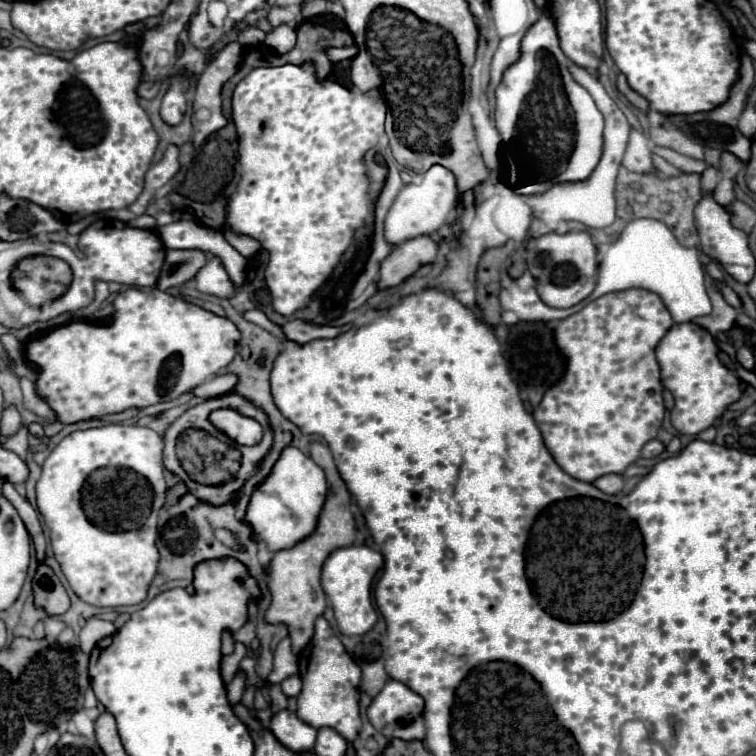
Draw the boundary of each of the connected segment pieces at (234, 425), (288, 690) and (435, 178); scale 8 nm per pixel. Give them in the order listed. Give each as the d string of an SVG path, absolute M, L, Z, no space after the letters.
M215 410L209 416L209 422L221 430L227 438L243 446L257 444L263 435L262 426L256 421L235 412L235 410Z
M295 674L295 676L289 676L281 682L281 690L285 696L297 696L301 692L301 678Z
M433 166L423 174L421 184L407 184L397 194L387 218L385 218L385 240L391 246L397 246L401 242L407 242L415 236L435 236L439 228L447 222L449 212L455 208L457 202L457 186L455 176L443 168Z

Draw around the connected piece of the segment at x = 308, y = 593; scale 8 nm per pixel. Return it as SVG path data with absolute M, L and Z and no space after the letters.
M343 484L343 498L329 496L329 500L325 500L317 530L309 538L299 542L295 548L277 552L271 562L269 590L271 590L273 602L265 614L265 620L267 622L283 622L289 626L289 636L291 636L295 654L299 654L309 644L309 640L313 638L313 624L323 614L323 610L327 606L325 592L319 582L323 562L327 560L327 556L333 550L351 546L355 542L355 518L349 510L349 504L351 504L351 494Z

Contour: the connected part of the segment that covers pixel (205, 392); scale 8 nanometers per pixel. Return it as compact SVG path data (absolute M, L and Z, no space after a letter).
M233 374L213 376L213 378L205 380L201 386L197 386L193 392L203 398L215 398L215 396L221 396L221 394L227 394L229 390L233 390L235 382L237 382L237 378Z

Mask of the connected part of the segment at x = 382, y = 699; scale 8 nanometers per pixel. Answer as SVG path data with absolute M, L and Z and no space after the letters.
M389 680L367 708L373 728L387 738L423 740L423 698L397 680Z

